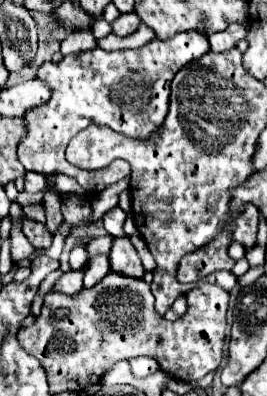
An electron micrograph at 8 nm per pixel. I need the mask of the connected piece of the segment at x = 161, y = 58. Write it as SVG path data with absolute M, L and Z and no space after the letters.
M184 31L168 41L152 39L138 49L122 51L82 51L64 57L60 63L44 63L38 69L38 79L52 87L52 97L48 103L28 111L28 135L18 147L18 159L26 171L36 171L42 175L64 173L74 177L88 193L100 193L106 187L118 183L130 175L128 163L116 161L100 171L80 171L64 159L64 151L70 139L86 129L90 123L108 125L116 133L130 139L150 139L162 125L168 113L168 95L172 77L190 61L200 59L210 51L208 37L198 31Z

